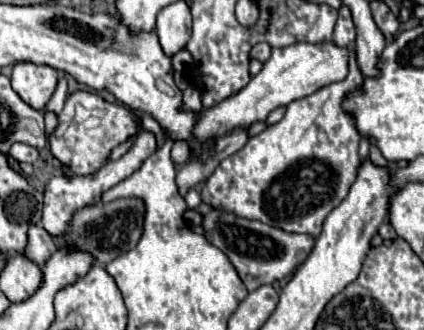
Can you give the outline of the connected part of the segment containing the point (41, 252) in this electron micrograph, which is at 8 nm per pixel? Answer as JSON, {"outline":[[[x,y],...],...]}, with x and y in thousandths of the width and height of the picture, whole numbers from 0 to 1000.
{"outline":[[[75,682],[66,706],[66,742],[61,742],[61,779],[75,785],[90,803],[104,803],[108,779],[127,767],[132,736],[127,724],[99,694],[99,682]]]}

